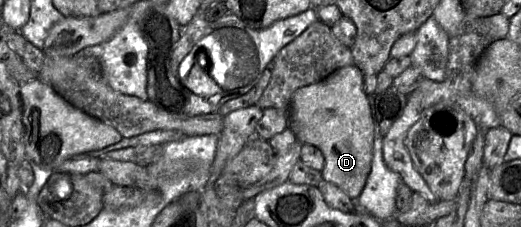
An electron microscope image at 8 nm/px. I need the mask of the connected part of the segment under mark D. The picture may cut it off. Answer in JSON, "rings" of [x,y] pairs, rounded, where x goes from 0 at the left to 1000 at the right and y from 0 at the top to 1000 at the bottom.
{"rings":[[[683,291],[647,304],[622,352],[568,396],[551,498],[570,621],[608,648],[622,687],[620,793],[655,828],[683,885],[712,749],[716,546],[697,396],[699,326]]]}

